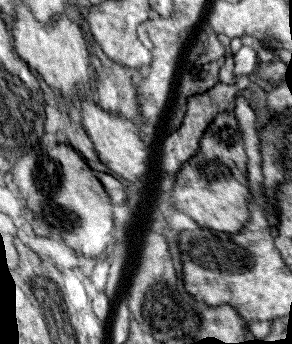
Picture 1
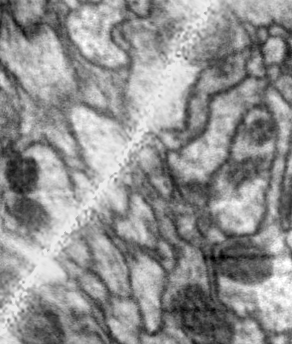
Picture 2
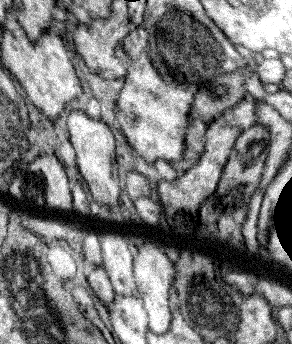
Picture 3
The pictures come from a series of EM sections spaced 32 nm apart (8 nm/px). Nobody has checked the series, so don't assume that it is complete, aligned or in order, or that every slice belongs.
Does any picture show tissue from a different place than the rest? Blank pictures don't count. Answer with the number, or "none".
none

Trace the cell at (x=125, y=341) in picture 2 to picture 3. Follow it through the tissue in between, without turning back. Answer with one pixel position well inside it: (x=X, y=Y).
(x=130, y=322)

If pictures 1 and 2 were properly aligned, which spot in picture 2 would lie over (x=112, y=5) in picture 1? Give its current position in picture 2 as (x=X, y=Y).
(x=87, y=9)

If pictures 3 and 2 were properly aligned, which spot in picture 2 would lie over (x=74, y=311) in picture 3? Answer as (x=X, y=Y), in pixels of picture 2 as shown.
(x=70, y=314)

